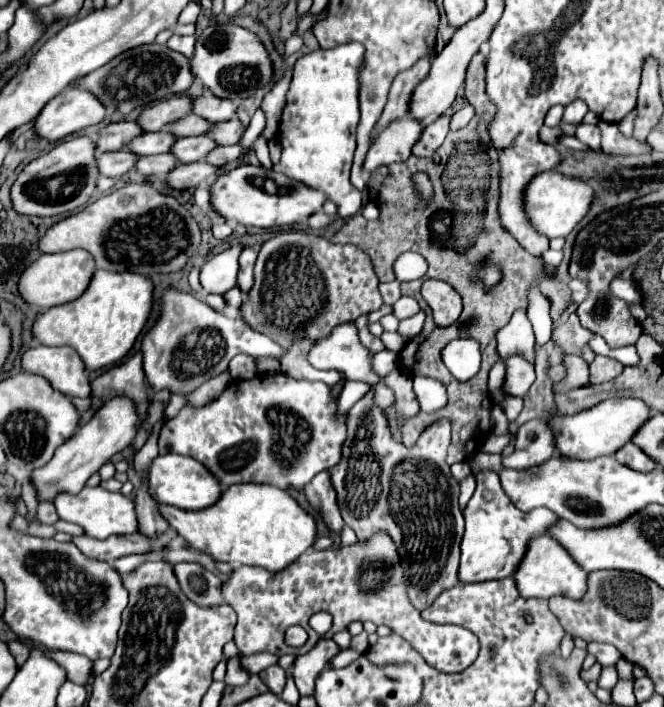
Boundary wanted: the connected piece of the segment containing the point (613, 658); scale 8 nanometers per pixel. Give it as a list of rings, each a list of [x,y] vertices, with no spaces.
[[[590,642],[587,652],[597,658],[597,662],[603,666],[616,665],[622,657],[621,653],[613,645],[606,643]]]

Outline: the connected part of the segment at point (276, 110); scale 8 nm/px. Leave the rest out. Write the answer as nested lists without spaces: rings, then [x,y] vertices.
[[[286,67],[282,79],[272,85],[272,89],[266,93],[266,97],[262,101],[262,109],[266,113],[266,129],[264,129],[266,139],[272,139],[278,131],[280,115],[282,115],[282,109],[286,105],[286,91],[290,85],[290,77],[292,77],[292,69]]]

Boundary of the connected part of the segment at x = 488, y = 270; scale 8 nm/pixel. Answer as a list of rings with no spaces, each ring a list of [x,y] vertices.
[[[486,265],[480,273],[478,273],[478,277],[484,281],[484,285],[490,289],[492,285],[496,285],[498,281],[500,281],[500,269],[496,269],[496,265]]]

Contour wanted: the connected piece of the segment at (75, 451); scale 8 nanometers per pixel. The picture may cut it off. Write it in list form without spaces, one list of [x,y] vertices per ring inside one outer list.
[[[114,397],[112,401],[104,401],[102,409],[92,417],[92,421],[88,421],[72,439],[56,449],[48,465],[32,471],[32,479],[40,499],[52,501],[52,497],[60,491],[78,493],[92,473],[96,473],[106,461],[112,459],[112,455],[124,451],[134,441],[138,423],[140,415],[136,413],[136,403],[128,401],[128,397]]]

